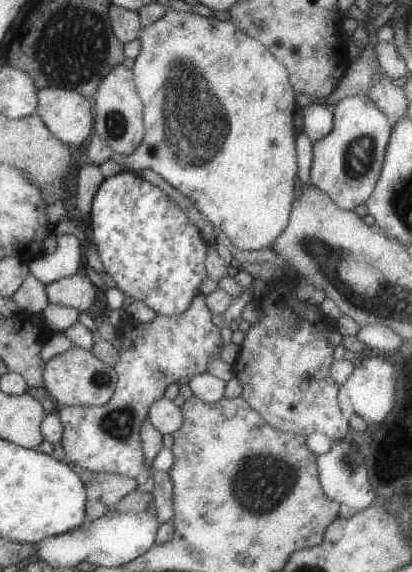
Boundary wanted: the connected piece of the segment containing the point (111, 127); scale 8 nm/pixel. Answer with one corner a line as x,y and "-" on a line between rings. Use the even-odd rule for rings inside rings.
122,64
114,65
109,73
99,82
95,93
92,95
93,129
95,134
102,139
114,153
129,155
139,145
144,134
142,122
142,101
133,85
131,69

